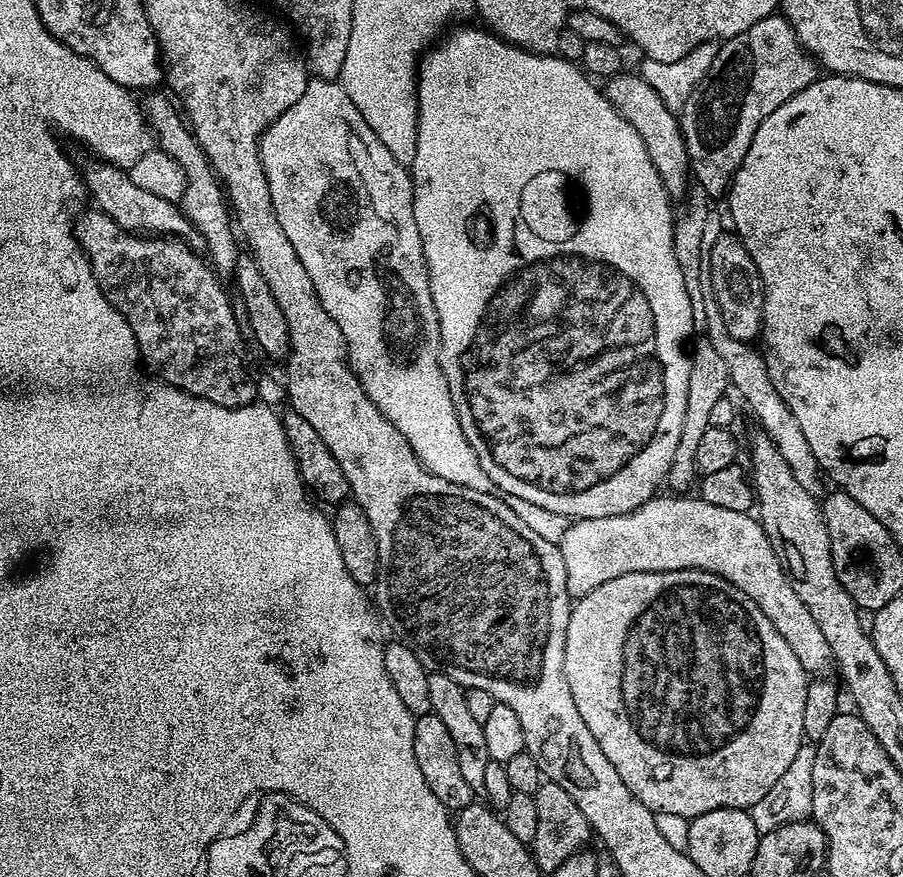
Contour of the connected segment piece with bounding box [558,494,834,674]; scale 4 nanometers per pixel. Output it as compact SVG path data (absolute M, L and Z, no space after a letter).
M657 494L646 501L641 508L626 514L614 514L606 518L590 518L569 523L566 534L558 542L562 562L566 562L566 586L568 594L579 598L590 594L590 590L598 590L602 582L610 582L610 578L622 578L622 574L635 572L669 572L670 570L706 570L710 574L718 574L718 578L726 578L746 598L754 601L754 606L770 618L774 630L790 642L790 650L794 650L798 662L802 662L804 671L809 674L822 674L826 668L833 667L830 642L822 634L818 622L814 622L810 610L806 610L806 602L798 598L794 586L789 582L784 567L780 564L778 554L774 554L774 546L770 546L770 538L765 534L763 526L755 515L726 510L722 506L710 506L710 502L693 498L688 494Z

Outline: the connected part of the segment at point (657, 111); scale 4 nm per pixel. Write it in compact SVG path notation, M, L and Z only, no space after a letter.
M616 74L607 81L606 95L608 101L616 107L618 114L634 130L638 130L638 138L646 146L650 154L650 162L658 170L658 174L664 183L664 191L669 197L683 197L690 187L690 165L688 151L684 145L684 136L680 133L680 121L677 113L668 108L663 99L659 97L655 88L650 87L648 82L639 74L633 76L620 76Z

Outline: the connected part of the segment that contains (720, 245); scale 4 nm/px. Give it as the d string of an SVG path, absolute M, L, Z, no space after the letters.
M729 234L711 241L706 252L706 280L710 285L711 299L724 319L726 330L734 338L752 342L761 335L764 323L764 287L758 266L750 258L739 236Z

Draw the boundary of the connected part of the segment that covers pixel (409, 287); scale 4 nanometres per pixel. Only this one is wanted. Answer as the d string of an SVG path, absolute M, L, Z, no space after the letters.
M319 78L309 79L306 86L306 94L302 94L302 98L298 98L298 102L294 102L294 106L290 106L290 110L286 110L278 119L273 122L270 129L270 140L272 136L272 160L270 156L270 179L272 181L272 197L274 198L274 210L278 214L278 222L282 222L282 230L286 230L286 238L290 238L290 242L294 246L294 250L298 250L298 258L302 258L302 266L306 266L306 274L310 274L310 282L314 282L314 290L318 294L318 298L322 302L322 306L326 310L326 314L330 314L330 318L334 318L334 322L338 322L338 330L342 330L344 335L344 343L348 345L348 362L352 366L352 371L356 377L360 379L360 384L366 390L366 394L370 398L370 402L374 402L374 406L378 406L378 410L382 410L382 414L388 421L395 426L406 438L406 442L410 442L410 446L414 450L414 454L420 459L420 463L425 468L429 468L431 472L438 478L446 478L446 482L454 482L458 486L466 486L470 490L478 490L479 492L496 492L496 483L490 478L490 474L486 474L486 470L482 470L482 462L478 462L478 458L472 455L472 447L470 442L466 442L466 434L462 434L462 426L458 422L458 414L454 410L454 402L450 398L450 386L446 382L446 374L440 365L440 319L434 310L434 302L430 294L430 282L428 281L428 263L424 260L424 243L418 234L418 222L414 218L414 198L412 197L412 177L409 169L405 165L400 164L394 158L394 154L390 154L390 150L386 150L386 146L382 146L382 142L378 142L378 134L374 134L374 130L370 130L370 126L366 126L366 118L362 118L362 114L358 110L358 106L354 106L354 102L350 102L350 94L346 94L344 85L336 80L322 80Z

